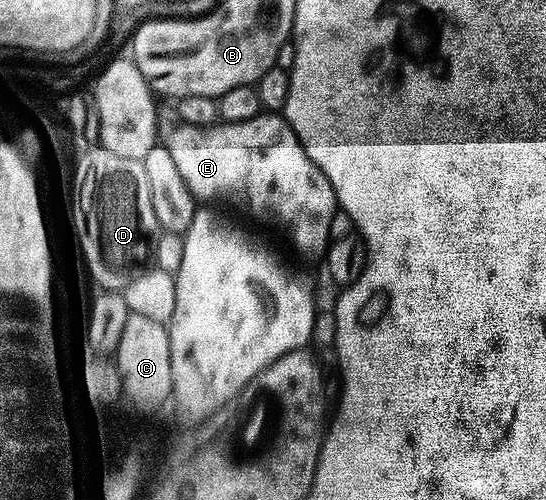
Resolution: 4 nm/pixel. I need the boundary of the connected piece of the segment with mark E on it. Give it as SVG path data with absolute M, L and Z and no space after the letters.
M262 114L242 124L221 122L212 128L197 128L194 124L186 123L180 127L173 128L171 121L162 119L159 136L171 158L175 158L175 166L179 166L183 182L187 182L198 201L222 200L225 204L234 204L251 219L269 228L278 228L293 243L299 255L310 256L317 261L324 257L331 243L329 231L332 216L339 211L337 195L323 170L311 162L307 150L299 142L295 130L284 115Z

